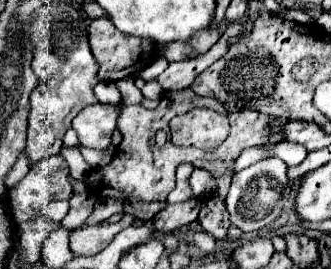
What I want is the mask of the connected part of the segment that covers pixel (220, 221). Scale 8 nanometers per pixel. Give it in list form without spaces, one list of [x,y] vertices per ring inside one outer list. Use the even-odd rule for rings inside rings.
[[[216,195],[208,197],[200,205],[200,215],[198,215],[200,225],[214,237],[224,239],[230,223],[230,215],[226,215],[226,205],[224,199],[218,199]]]

